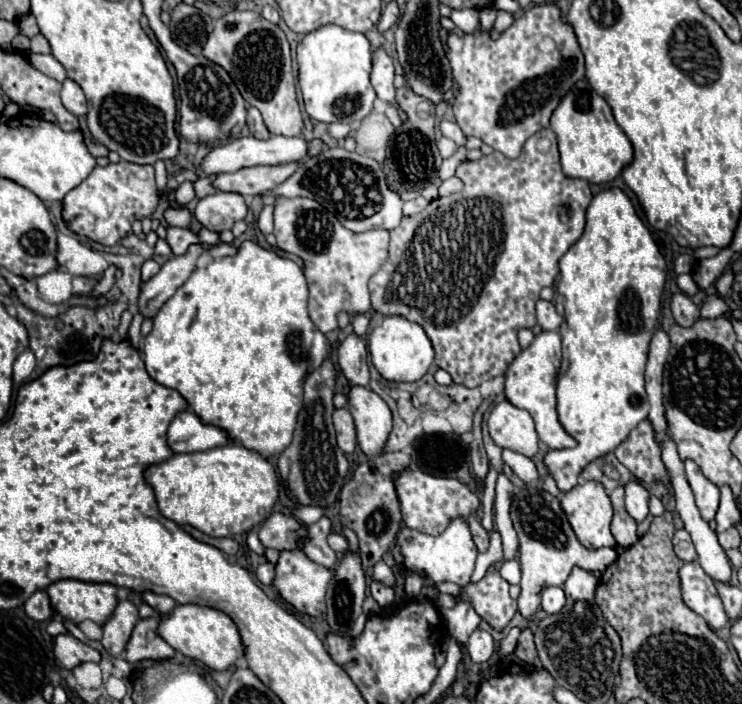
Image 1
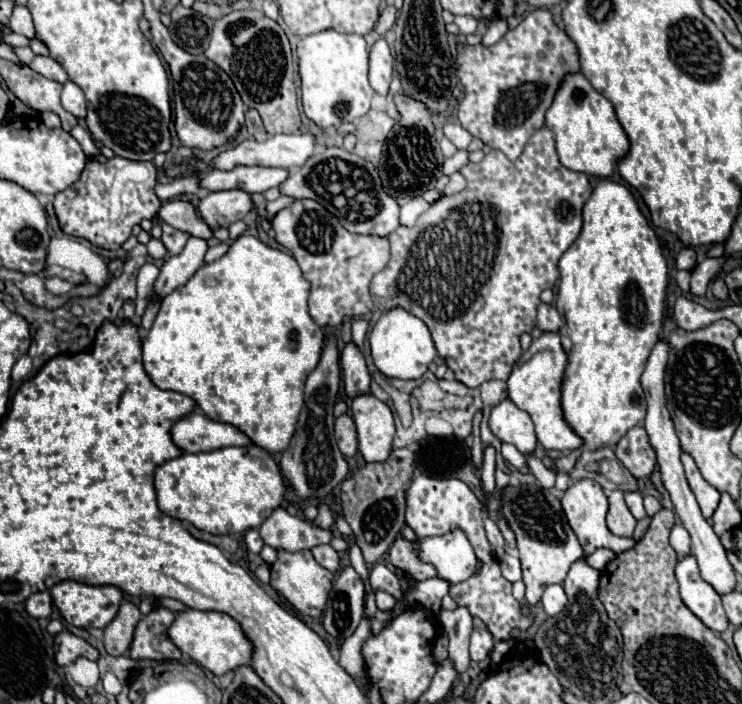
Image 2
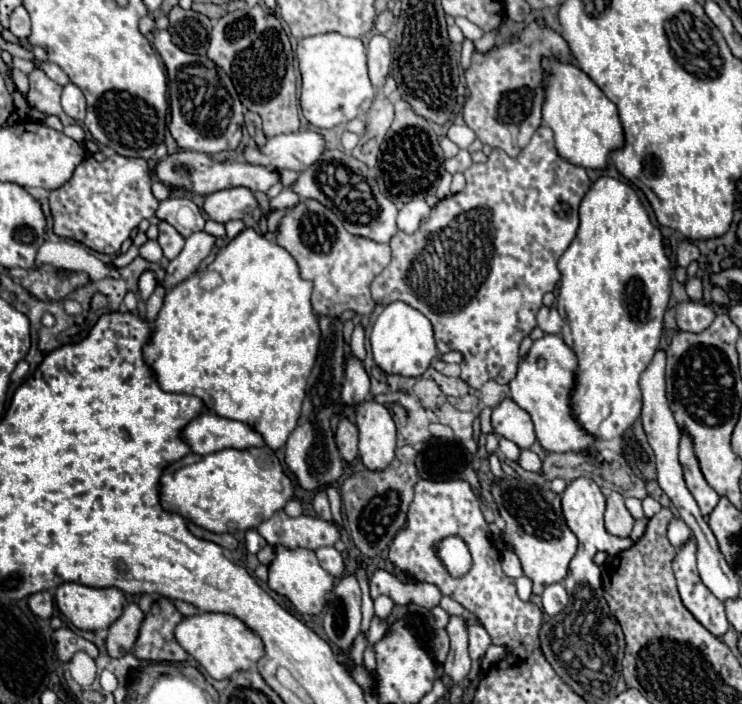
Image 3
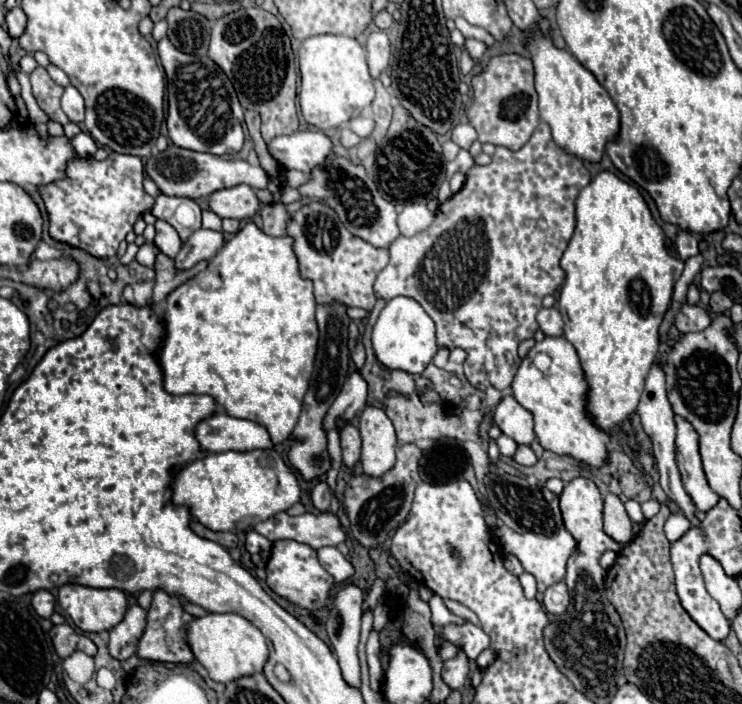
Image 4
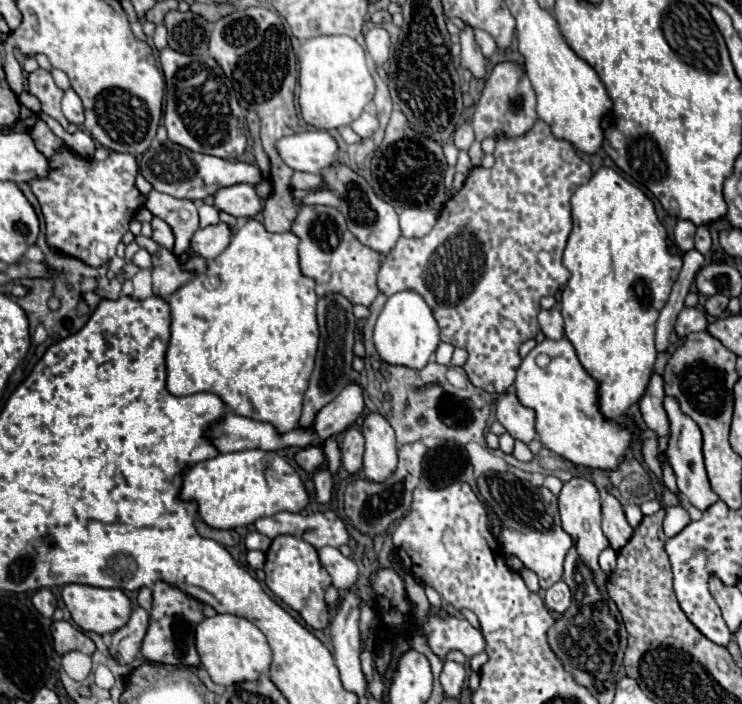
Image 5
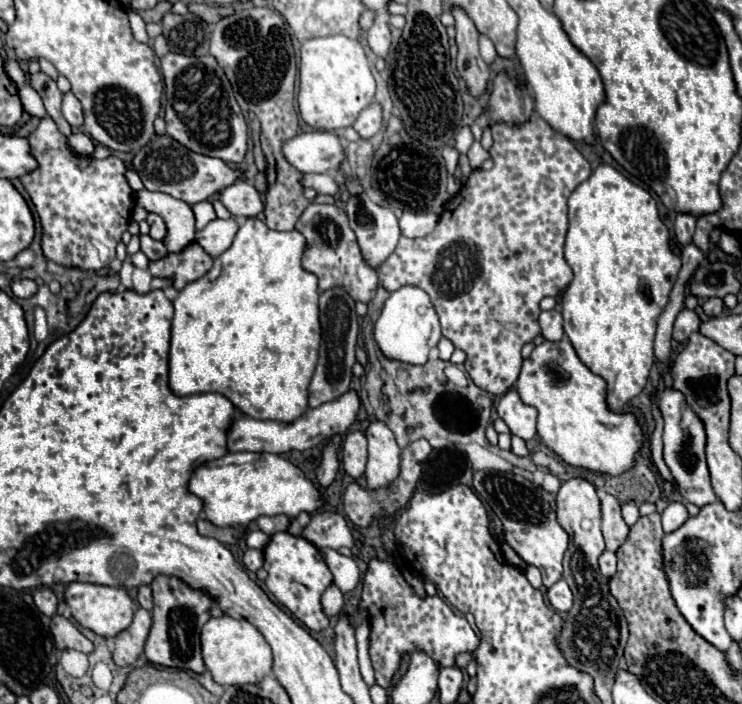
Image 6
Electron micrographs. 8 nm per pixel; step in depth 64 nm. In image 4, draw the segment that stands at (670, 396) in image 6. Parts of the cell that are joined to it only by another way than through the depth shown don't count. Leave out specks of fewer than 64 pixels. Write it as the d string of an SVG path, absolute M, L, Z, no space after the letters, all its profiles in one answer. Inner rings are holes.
M676 416L676 426L678 426L678 436L676 436L676 464L682 474L682 484L690 498L694 500L696 508L702 512L708 512L710 508L716 506L720 496L708 486L700 454L698 454L698 436L696 430L686 422Z

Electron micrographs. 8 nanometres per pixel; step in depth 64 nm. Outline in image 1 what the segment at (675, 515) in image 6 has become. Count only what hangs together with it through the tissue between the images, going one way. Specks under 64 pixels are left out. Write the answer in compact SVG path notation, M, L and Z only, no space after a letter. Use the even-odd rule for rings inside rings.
M676 530L676 534L674 534L674 552L684 562L694 562L698 558L696 548L692 544L692 538L686 530Z

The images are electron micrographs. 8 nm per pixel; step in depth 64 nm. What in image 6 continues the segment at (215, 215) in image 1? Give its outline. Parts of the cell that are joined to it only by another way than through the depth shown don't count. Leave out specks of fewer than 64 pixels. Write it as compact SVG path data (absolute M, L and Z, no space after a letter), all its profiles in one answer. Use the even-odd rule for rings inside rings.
M238 180L236 184L224 188L218 194L218 200L224 204L224 208L232 216L252 218L252 216L258 216L264 208L258 190L252 184L248 184L246 180Z

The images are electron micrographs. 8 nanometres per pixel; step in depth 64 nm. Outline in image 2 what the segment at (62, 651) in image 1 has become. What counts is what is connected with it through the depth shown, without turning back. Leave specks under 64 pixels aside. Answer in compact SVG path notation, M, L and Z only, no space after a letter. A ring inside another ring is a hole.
M68 630L56 634L54 642L56 642L56 664L58 666L68 666L80 656L88 660L98 660L98 650Z

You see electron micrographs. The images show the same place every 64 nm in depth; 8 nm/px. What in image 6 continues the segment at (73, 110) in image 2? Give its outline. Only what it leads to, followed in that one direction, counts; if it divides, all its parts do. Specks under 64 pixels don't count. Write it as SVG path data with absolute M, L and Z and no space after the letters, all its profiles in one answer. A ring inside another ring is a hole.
M66 92L64 94L62 114L68 120L68 124L74 126L74 128L80 128L82 122L84 122L84 118L82 118L82 104L80 104L80 100L72 92Z

